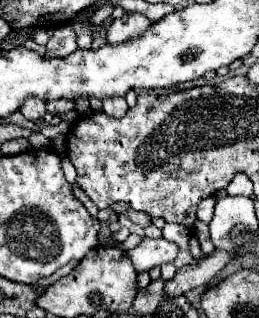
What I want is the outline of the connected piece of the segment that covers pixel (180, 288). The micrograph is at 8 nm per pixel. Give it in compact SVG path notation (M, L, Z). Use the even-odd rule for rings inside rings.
M214 250L210 256L204 256L200 258L196 264L190 264L190 266L184 266L176 272L176 276L172 280L166 282L166 288L164 288L164 294L168 298L174 298L174 296L180 296L192 288L200 288L200 286L206 286L210 284L212 278L218 276L218 272L236 256L230 256L230 254L224 254L224 250Z

